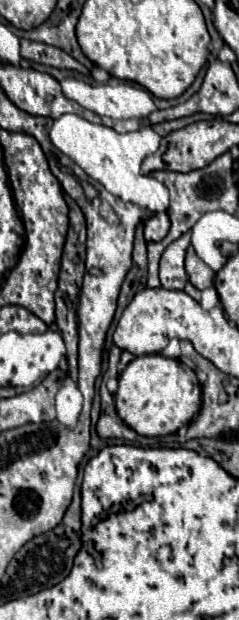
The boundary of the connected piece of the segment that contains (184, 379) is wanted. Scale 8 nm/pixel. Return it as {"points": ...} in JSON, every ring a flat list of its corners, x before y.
{"points":[[147,354,147,356,139,356,133,362,129,362,127,368,119,374,119,390,115,394,115,402,117,402,117,412,119,412,121,420,129,428,133,428,137,434,141,434,141,436,167,436,167,434,177,432,181,426,189,424,199,414,201,386,199,386,195,372,191,368,187,368,185,364,181,364,179,360,165,358,159,354]]}

